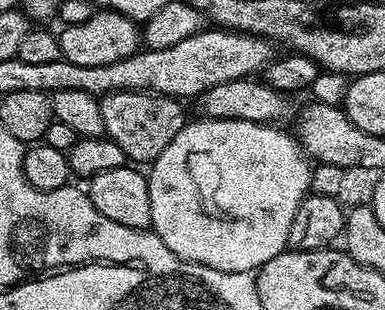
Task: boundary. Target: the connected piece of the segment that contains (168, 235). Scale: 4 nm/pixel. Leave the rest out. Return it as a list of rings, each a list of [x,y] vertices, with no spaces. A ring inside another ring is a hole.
[[[199,117],[199,120],[184,123],[181,133],[169,141],[165,153],[157,157],[155,162],[150,164],[146,172],[147,184],[149,185],[149,205],[151,206],[150,230],[155,232],[161,241],[177,257],[181,257],[190,263],[200,263],[209,269],[218,271],[246,271],[254,272],[264,267],[273,257],[277,257],[282,251],[288,250],[287,242],[291,236],[291,230],[295,227],[295,219],[299,216],[299,209],[303,206],[303,199],[312,190],[311,187],[311,166],[312,160],[306,151],[299,145],[299,140],[294,134],[286,135],[278,131],[278,126],[269,123],[254,123],[253,121],[229,121],[228,119],[208,119]]]

